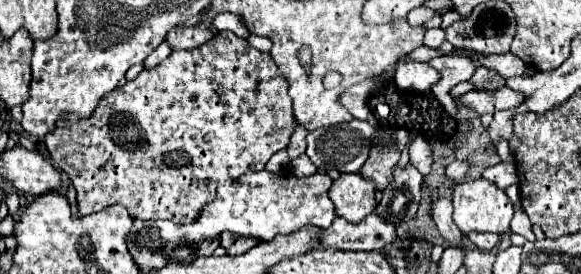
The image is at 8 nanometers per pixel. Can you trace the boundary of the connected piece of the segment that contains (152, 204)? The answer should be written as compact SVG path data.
M218 32L204 46L198 46L194 50L172 52L170 58L166 58L156 68L142 70L136 80L126 82L124 86L120 86L120 88L112 90L110 94L106 94L106 98L102 98L102 102L98 104L96 112L90 118L86 118L86 120L66 118L66 122L60 120L56 130L52 134L48 134L44 138L44 142L46 142L46 148L48 148L50 156L52 156L52 160L56 162L56 166L60 166L70 176L70 180L72 180L76 192L78 192L78 210L80 210L82 216L100 212L110 204L122 204L122 206L128 208L132 218L174 220L176 224L188 224L188 222L194 222L198 218L200 210L208 202L214 200L216 186L224 184L228 178L238 178L238 176L242 176L246 172L264 170L270 156L288 146L290 134L292 134L292 130L296 126L296 120L294 120L294 112L292 112L292 100L290 100L286 90L288 90L288 82L284 80L284 76L278 74L276 64L270 58L270 54L258 52L246 40L238 38L234 32Z

